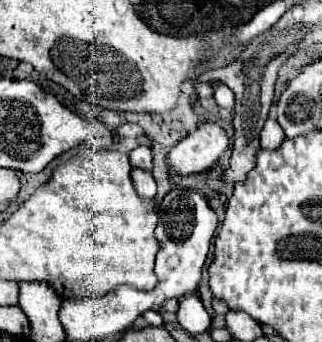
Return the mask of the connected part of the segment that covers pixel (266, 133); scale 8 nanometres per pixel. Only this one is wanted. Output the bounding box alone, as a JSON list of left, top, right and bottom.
[261,118,285,150]

